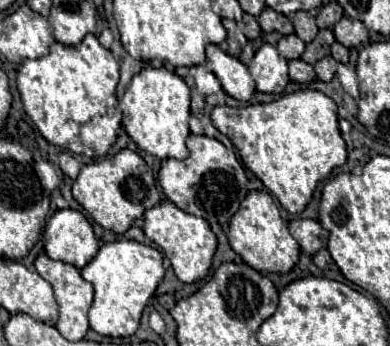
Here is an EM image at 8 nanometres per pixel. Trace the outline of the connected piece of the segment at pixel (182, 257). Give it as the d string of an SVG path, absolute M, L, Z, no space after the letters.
M164 202L154 206L152 210L144 212L144 234L162 248L162 252L170 258L170 264L174 268L174 274L180 282L196 282L208 276L212 266L212 256L216 252L218 240L214 232L210 230L210 224L194 214L186 214L180 208L176 208L172 202Z

